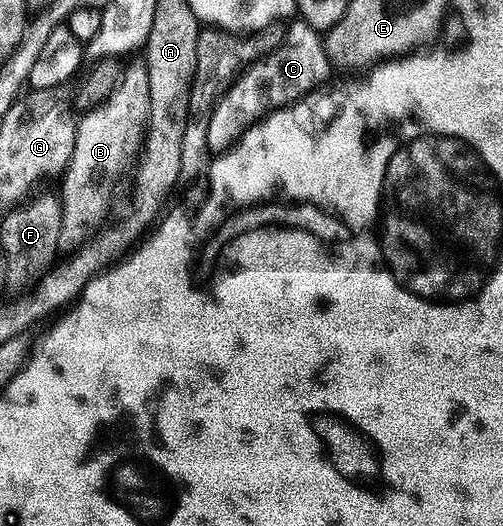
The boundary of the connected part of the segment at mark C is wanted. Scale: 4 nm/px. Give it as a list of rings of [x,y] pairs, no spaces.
[[[294,19],[286,27],[285,37],[280,46],[271,49],[260,60],[242,68],[232,84],[217,99],[211,122],[207,122],[207,146],[210,153],[225,152],[250,125],[264,119],[277,108],[285,108],[306,93],[322,87],[330,79],[329,68],[331,69],[331,61],[325,49],[322,33],[312,28],[305,20]]]

